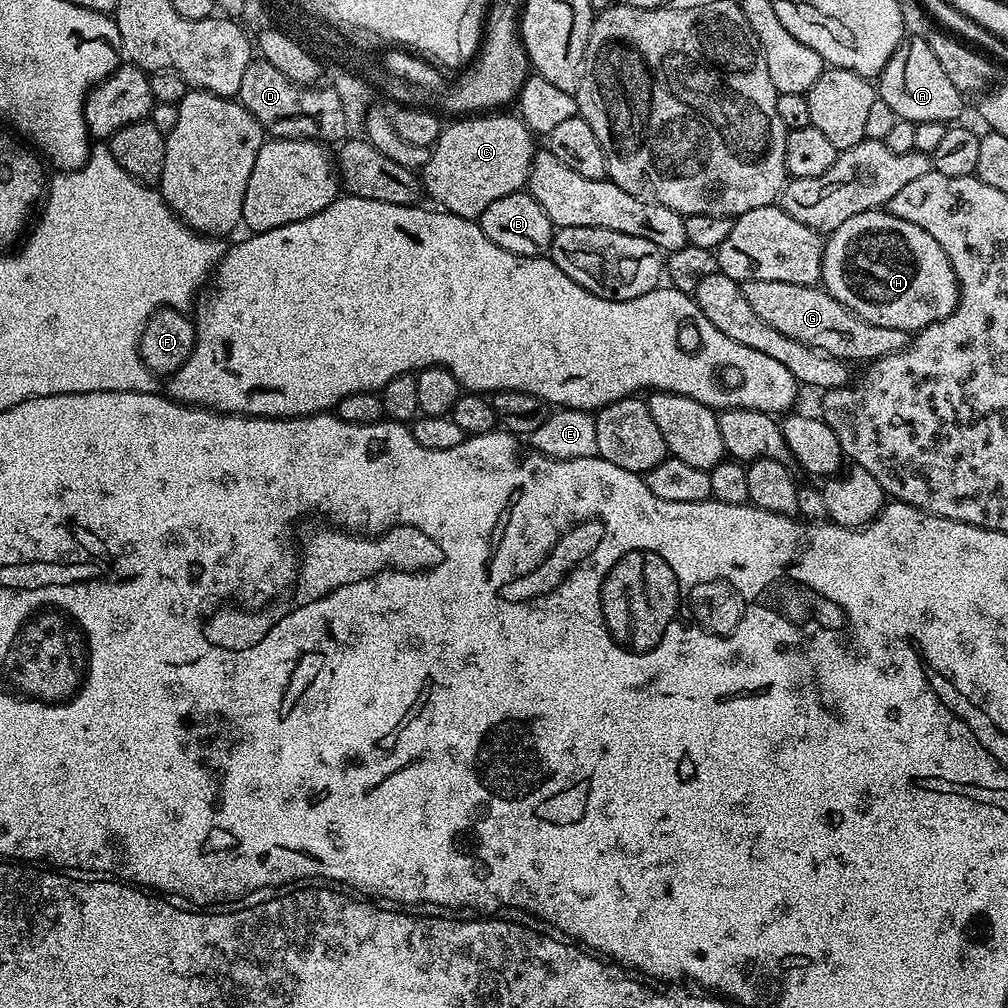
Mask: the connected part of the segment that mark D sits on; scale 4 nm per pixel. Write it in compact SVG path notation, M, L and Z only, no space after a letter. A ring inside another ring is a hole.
M264 59L248 65L242 74L242 86L238 97L245 110L264 127L269 137L282 140L307 140L319 137L321 141L340 142L349 135L342 102L331 86L301 86L286 78ZM320 132L320 133L319 133Z

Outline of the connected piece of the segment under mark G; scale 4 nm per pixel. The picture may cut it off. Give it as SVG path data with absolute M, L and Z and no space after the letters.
M745 280L740 284L740 289L742 294L746 294L746 302L750 302L754 314L758 314L758 318L762 318L766 326L774 326L778 334L784 334L794 342L802 342L802 346L810 346L845 362L871 362L886 354L894 354L905 348L910 339L909 333L894 330L894 326L874 326L858 318L849 308L842 306L838 298L834 298L820 286L773 280Z

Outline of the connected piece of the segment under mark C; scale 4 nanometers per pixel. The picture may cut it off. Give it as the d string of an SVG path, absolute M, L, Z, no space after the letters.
M476 114L471 118L456 118L449 128L447 125L441 131L422 169L422 188L426 196L433 200L433 205L467 220L476 220L482 210L490 206L490 202L498 202L498 198L506 198L506 194L514 194L527 185L532 160L538 151L538 145L532 141L535 140L534 133L520 121L519 115L500 115L504 114Z

